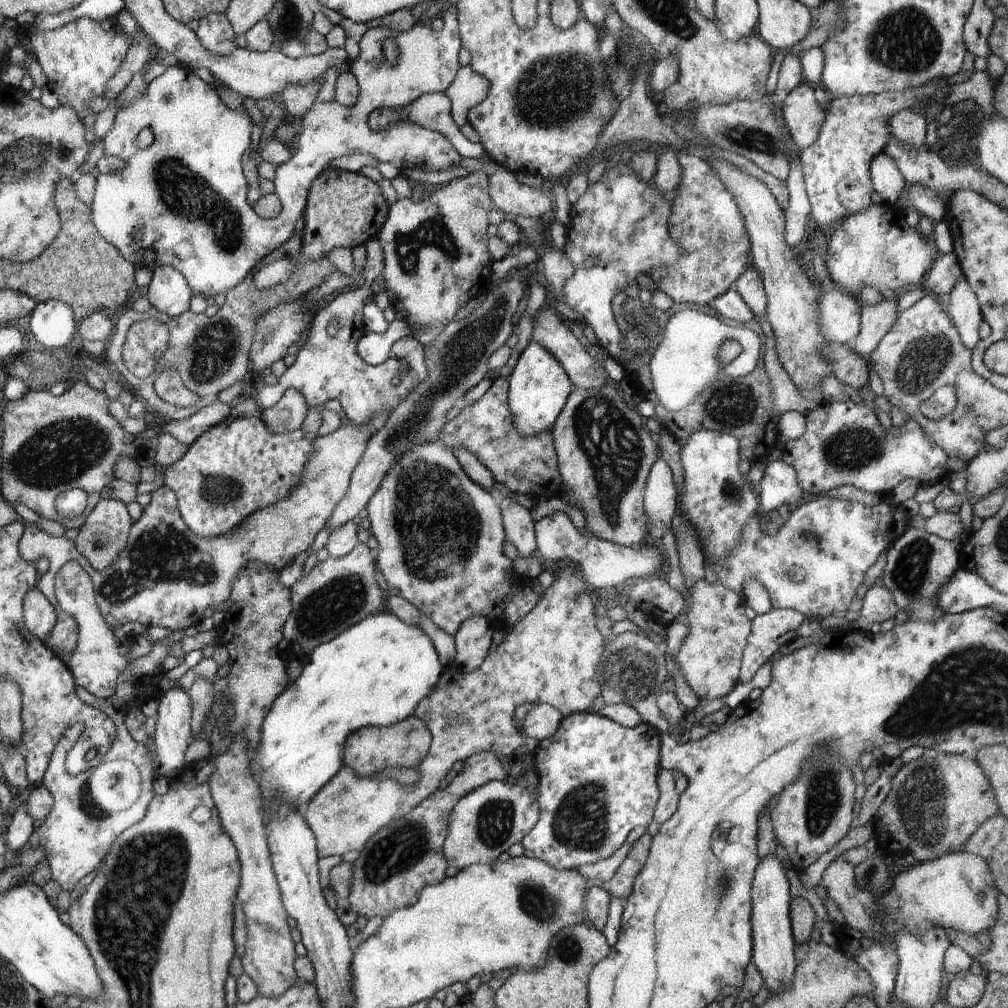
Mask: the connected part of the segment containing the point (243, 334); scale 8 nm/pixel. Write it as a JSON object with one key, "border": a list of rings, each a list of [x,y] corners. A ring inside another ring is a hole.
{"border":[[[292,235],[290,240],[281,244],[275,251],[263,256],[262,261],[252,268],[241,283],[225,292],[225,303],[212,317],[207,317],[204,313],[196,314],[190,310],[177,317],[169,317],[154,307],[151,307],[145,313],[139,313],[130,308],[115,323],[112,336],[105,346],[102,360],[126,377],[128,384],[133,388],[133,393],[137,398],[143,400],[150,412],[161,413],[166,421],[184,420],[201,411],[205,406],[214,404],[218,401],[218,394],[221,390],[240,382],[246,376],[248,362],[250,362],[249,352],[256,332],[257,320],[268,309],[284,304],[286,301],[298,301],[304,298],[312,288],[318,288],[322,282],[326,282],[330,274],[336,270],[328,257],[322,257],[315,261],[304,261],[299,256],[300,247],[301,236]],[[284,258],[292,259],[295,262],[292,276],[285,283],[275,287],[259,289],[253,281],[253,276],[258,272],[258,269],[276,259]],[[148,318],[156,318],[168,327],[169,350],[165,350],[164,354],[157,360],[151,375],[148,375],[145,379],[139,379],[128,371],[128,368],[124,365],[121,348],[130,326],[136,321],[148,320]],[[164,369],[176,369],[178,371],[182,384],[190,390],[190,393],[194,392],[196,396],[199,396],[195,405],[181,409],[164,402],[156,394],[153,384],[159,373]]]}

